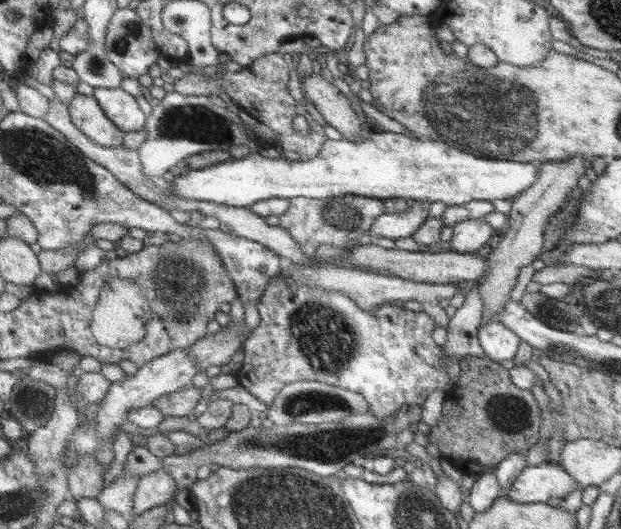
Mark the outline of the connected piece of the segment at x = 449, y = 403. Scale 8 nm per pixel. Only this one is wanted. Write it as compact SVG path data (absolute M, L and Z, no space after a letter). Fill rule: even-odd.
M467 356L459 361L460 377L448 389L442 405L438 424L428 437L445 458L457 470L481 475L495 472L495 467L505 457L518 453L525 458L527 451L539 441L542 423L540 406L530 390L521 389L510 380L510 369L503 368L499 362L487 357Z

